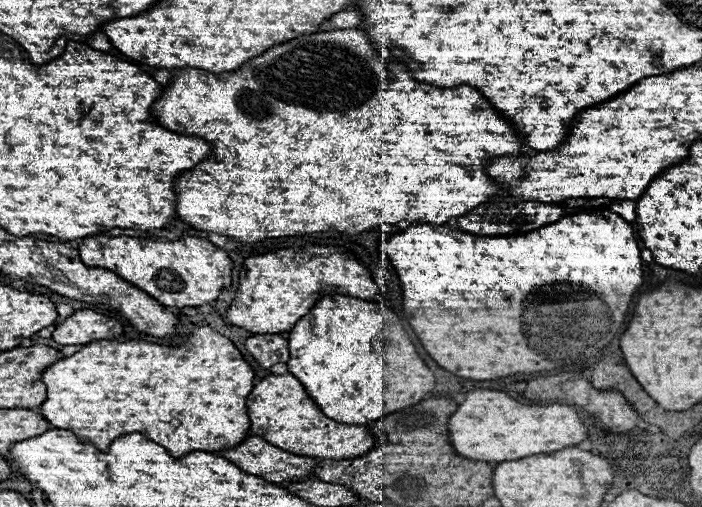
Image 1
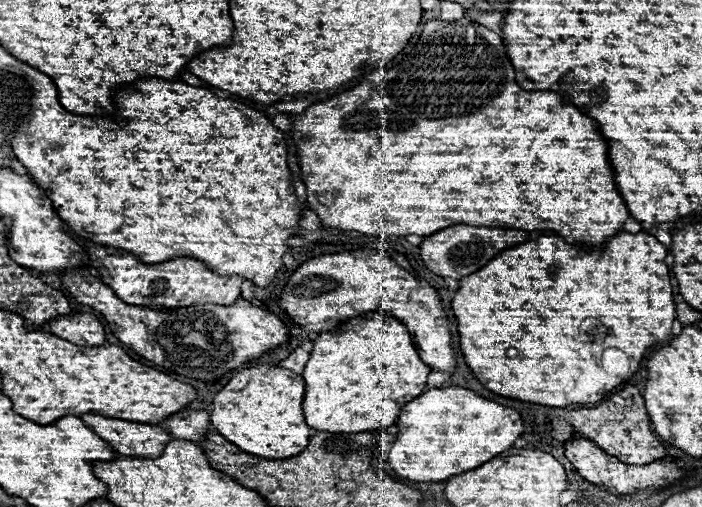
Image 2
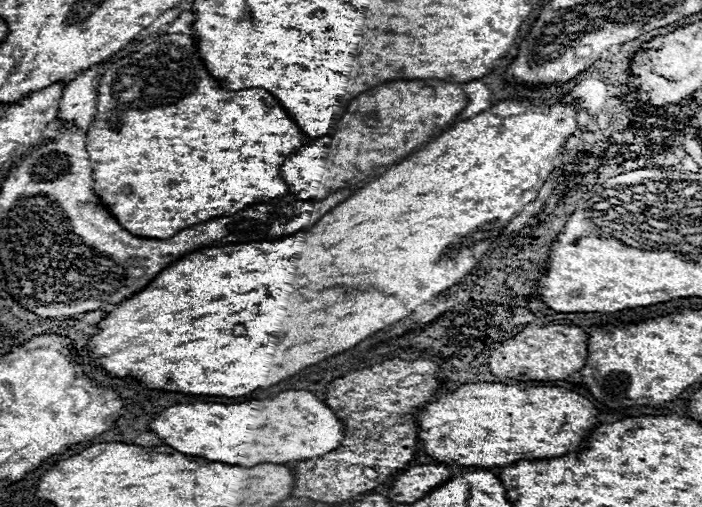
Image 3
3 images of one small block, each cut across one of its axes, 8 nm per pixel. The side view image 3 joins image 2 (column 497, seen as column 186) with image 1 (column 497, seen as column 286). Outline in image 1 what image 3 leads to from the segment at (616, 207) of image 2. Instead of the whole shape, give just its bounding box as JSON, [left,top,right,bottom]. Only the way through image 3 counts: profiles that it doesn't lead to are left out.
[150,28,524,242]

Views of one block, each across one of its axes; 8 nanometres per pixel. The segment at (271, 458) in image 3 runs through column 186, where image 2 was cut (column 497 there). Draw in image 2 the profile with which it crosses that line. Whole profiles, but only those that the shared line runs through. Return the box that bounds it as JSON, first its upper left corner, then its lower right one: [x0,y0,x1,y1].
[388,386,524,482]

